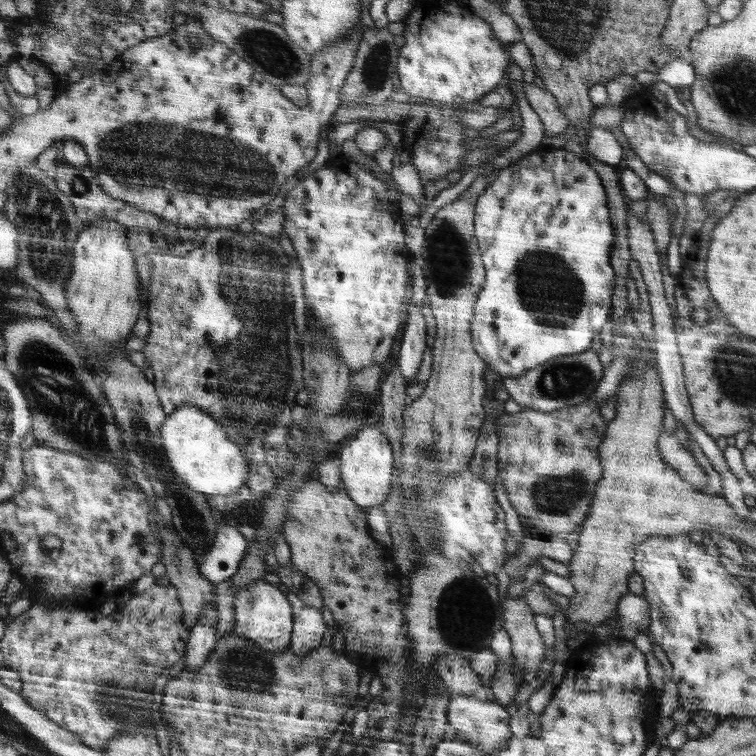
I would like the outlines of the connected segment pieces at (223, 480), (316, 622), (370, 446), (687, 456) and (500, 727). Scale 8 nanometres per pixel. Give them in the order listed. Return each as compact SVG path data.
M184 405L176 412L169 414L167 423L161 428L162 441L175 473L181 476L190 488L211 496L226 496L236 495L244 486L245 478L249 474L248 458L243 454L242 447L233 442L229 436L230 431L225 428L226 426L218 422L218 419L199 406Z
M294 593L288 594L286 598L294 612L293 645L290 649L298 658L302 658L321 646L327 627L320 609L306 605Z
M364 426L358 431L356 437L342 448L339 459L341 482L345 484L345 490L349 497L358 503L358 506L380 506L384 504L390 488L392 488L392 448L388 444L389 438L374 426Z
M676 432L661 433L658 438L658 450L662 452L662 458L670 466L673 466L696 490L709 492L706 473L699 464L696 464L692 452L684 447L676 437Z
M484 695L452 696L448 706L447 720L448 726L456 730L460 736L464 736L466 742L470 742L486 754L502 750L513 736L508 727L510 715L506 708Z

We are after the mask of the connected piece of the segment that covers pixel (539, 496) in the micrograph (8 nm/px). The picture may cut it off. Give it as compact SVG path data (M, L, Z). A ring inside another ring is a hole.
M591 396L588 400L582 402L582 404L560 408L552 412L523 408L517 413L506 412L496 419L495 425L498 435L497 468L500 471L502 486L504 486L504 490L506 490L506 496L508 500L510 500L512 508L518 513L521 524L523 522L526 528L529 528L529 526L538 526L540 531L536 531L536 534L540 536L548 534L549 537L549 535L559 536L562 534L566 537L573 538L575 535L574 528L576 528L580 522L584 522L586 518L594 496L594 491L596 490L596 483L600 480L603 471L600 466L598 446L600 446L606 434L606 422L602 420L602 416L600 416L600 412L598 412L598 405L600 404L596 404L595 399Z

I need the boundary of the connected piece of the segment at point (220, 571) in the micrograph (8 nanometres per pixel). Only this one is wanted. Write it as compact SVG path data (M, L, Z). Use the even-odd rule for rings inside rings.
M223 524L216 544L198 560L201 573L215 584L232 579L239 573L249 547L250 543L236 526Z

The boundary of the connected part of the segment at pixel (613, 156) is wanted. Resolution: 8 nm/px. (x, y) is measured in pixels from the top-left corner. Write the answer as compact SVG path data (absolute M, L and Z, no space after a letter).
M592 126L583 146L602 163L620 168L624 165L624 150L611 131Z

